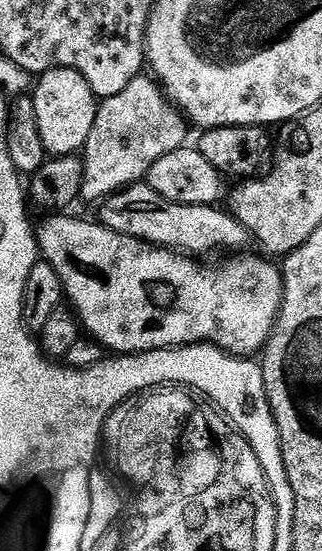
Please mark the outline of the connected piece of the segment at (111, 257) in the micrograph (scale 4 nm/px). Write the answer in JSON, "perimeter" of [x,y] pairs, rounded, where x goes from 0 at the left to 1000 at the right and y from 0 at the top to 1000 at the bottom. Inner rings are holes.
{"perimeter":[[[177,385],[152,396],[124,412],[112,412],[115,443],[121,461],[143,477],[183,501],[199,526],[199,539],[208,543],[211,554],[220,557],[239,583],[258,593],[261,604],[273,608],[286,619],[298,621],[329,637],[348,639],[363,646],[391,642],[447,642],[453,635],[522,635],[543,628],[606,628],[615,624],[658,624],[699,635],[708,642],[733,642],[739,646],[798,646],[820,637],[823,623],[835,619],[835,612],[848,608],[848,592],[860,586],[860,568],[873,563],[873,539],[879,537],[879,523],[885,514],[873,510],[873,494],[857,481],[845,483],[820,466],[811,468],[736,468],[748,465],[724,465],[714,475],[699,475],[686,483],[686,492],[646,490],[637,483],[621,483],[621,474],[602,472],[596,466],[578,465],[559,457],[509,452],[497,446],[475,446],[463,439],[438,439],[425,432],[407,428],[382,428],[370,421],[357,421],[345,414],[314,408],[311,401],[261,403],[252,396],[202,396],[199,387]]]}

